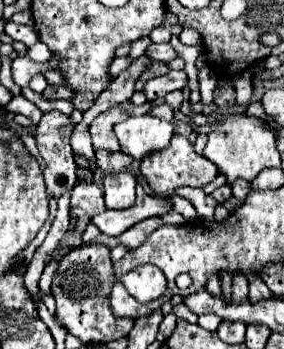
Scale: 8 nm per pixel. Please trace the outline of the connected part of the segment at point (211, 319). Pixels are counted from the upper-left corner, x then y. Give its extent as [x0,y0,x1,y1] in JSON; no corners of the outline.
[198,314,222,332]

